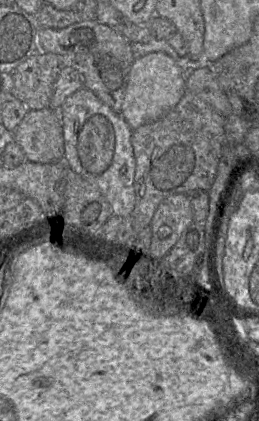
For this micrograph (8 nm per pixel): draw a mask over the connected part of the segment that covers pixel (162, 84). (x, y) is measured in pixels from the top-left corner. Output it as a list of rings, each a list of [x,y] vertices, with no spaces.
[[[164,52],[148,53],[134,60],[120,115],[132,130],[164,117],[185,94],[185,77],[174,60]]]

